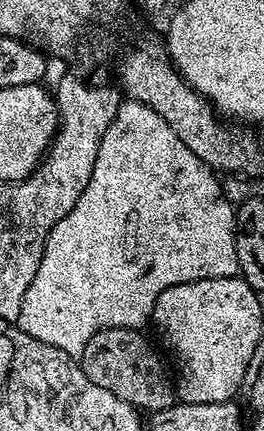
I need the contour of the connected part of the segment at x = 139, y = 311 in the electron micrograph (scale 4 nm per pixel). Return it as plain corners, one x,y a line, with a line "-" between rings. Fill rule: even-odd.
136,99
120,102
117,117
101,137
97,165
93,165
93,177
89,177
85,193
53,225
45,241
41,265
37,265
37,274
25,289
25,301
21,301
18,330
79,357
89,345
89,337
101,329
142,328
165,289
189,281
238,276
235,207
227,200
218,178
213,168
173,133
161,113

